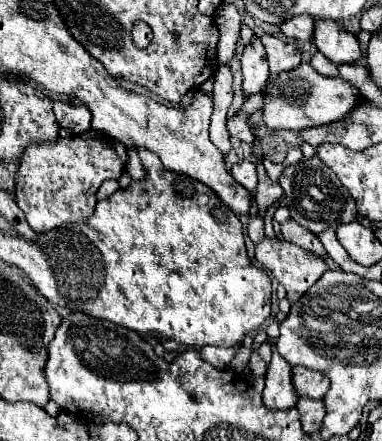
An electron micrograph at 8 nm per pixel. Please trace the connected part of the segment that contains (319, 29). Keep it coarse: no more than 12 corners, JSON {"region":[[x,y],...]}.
{"region":[[315,19],[311,41],[329,61],[363,55],[357,37],[335,21]]}

